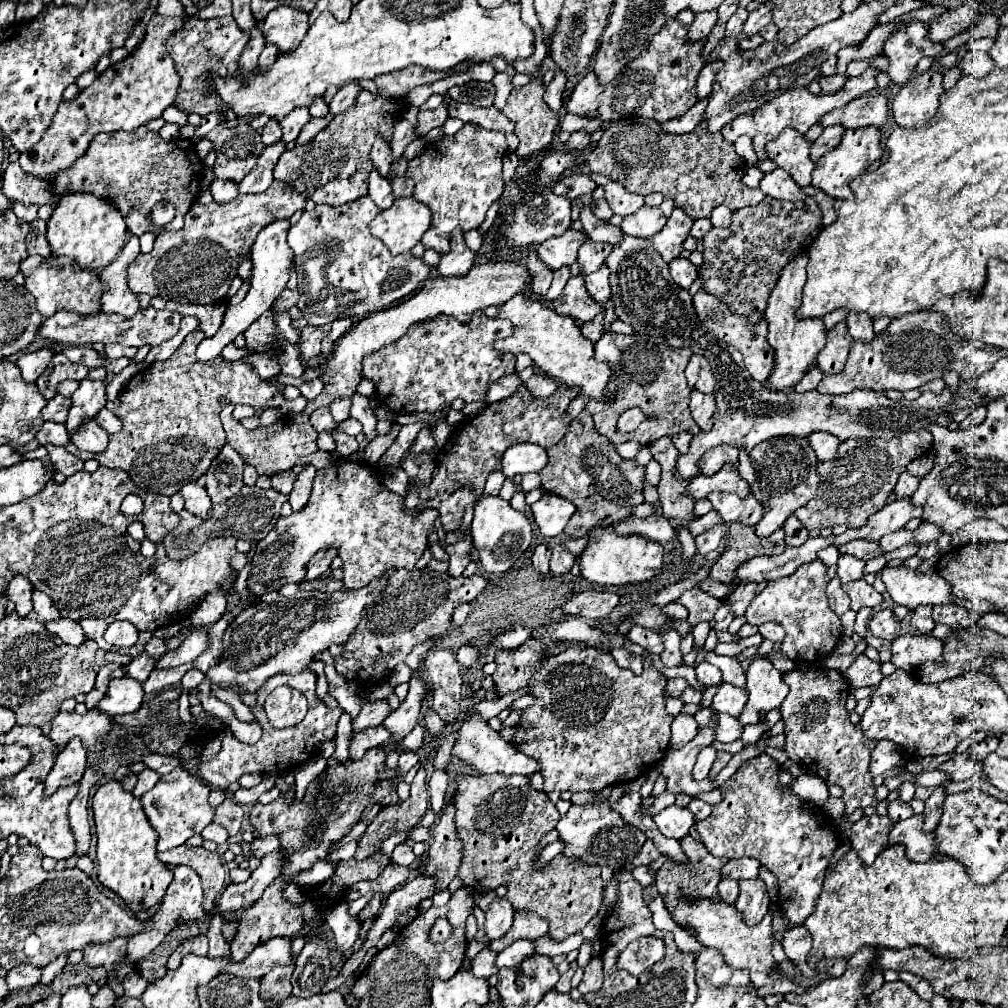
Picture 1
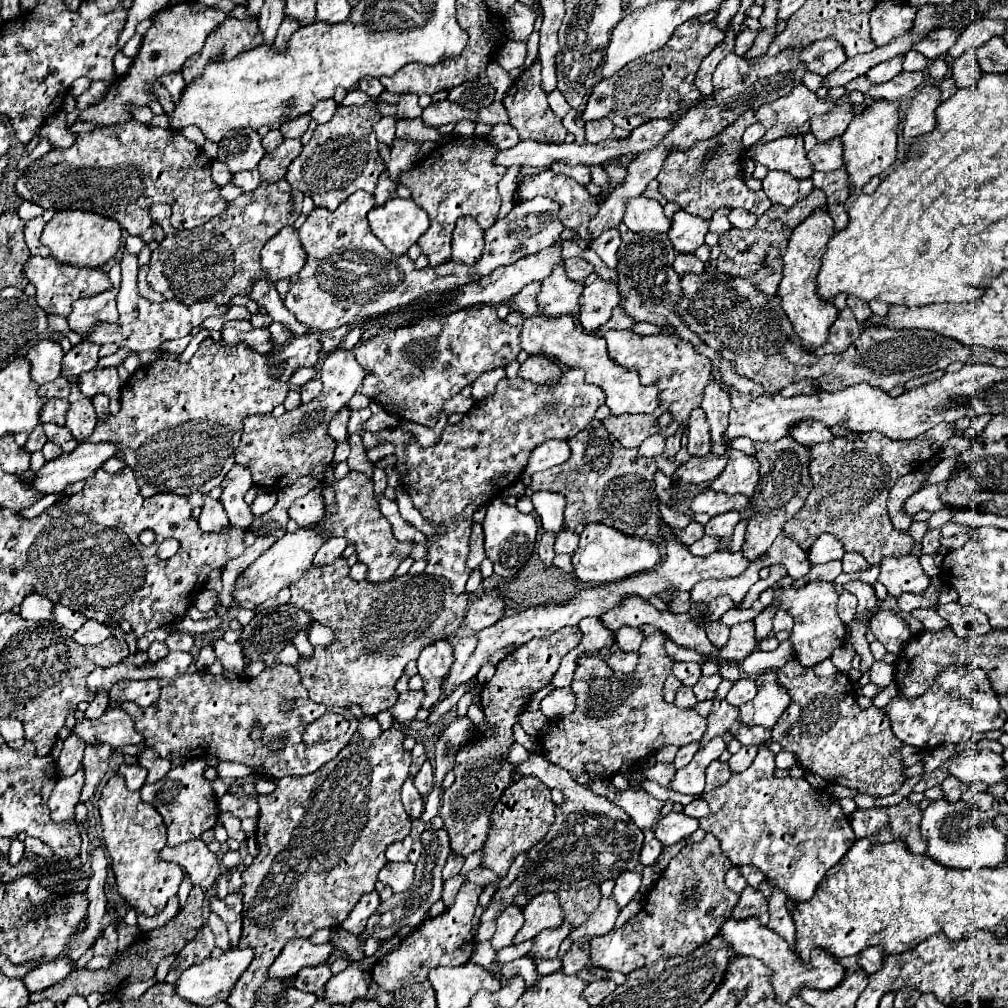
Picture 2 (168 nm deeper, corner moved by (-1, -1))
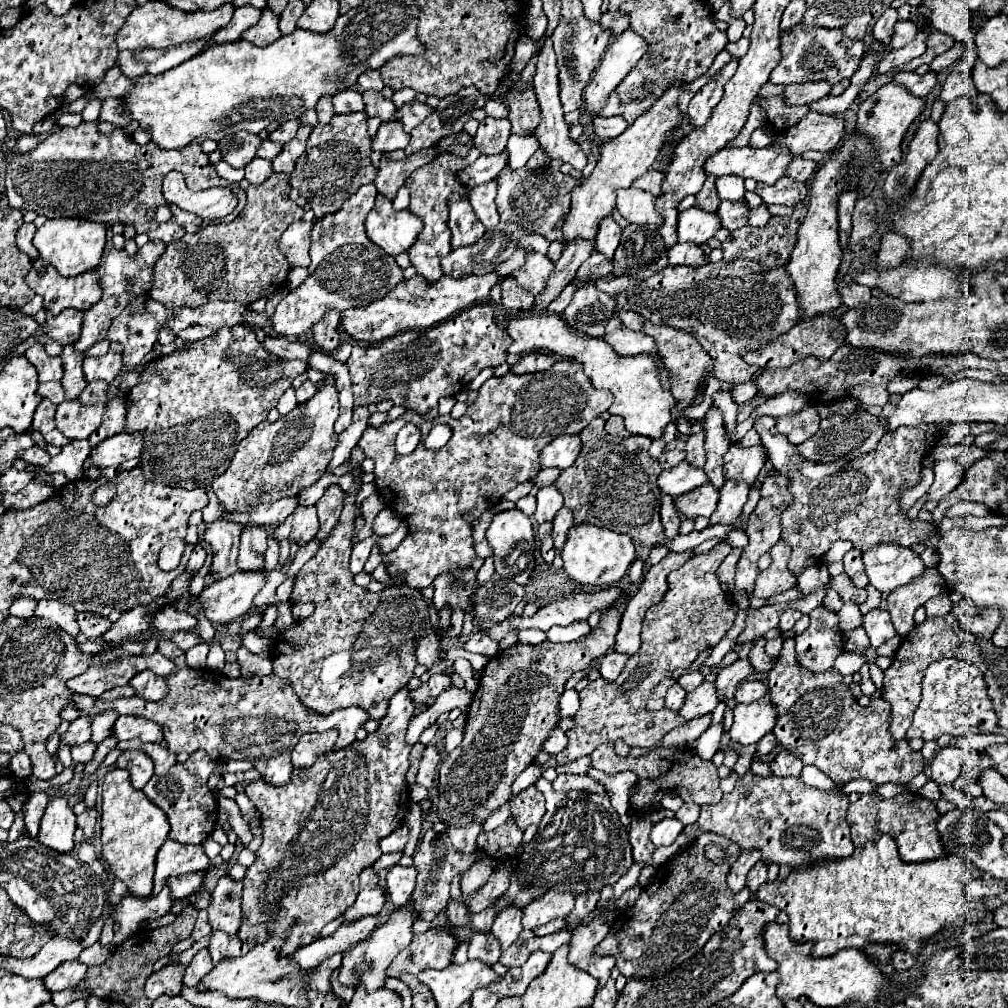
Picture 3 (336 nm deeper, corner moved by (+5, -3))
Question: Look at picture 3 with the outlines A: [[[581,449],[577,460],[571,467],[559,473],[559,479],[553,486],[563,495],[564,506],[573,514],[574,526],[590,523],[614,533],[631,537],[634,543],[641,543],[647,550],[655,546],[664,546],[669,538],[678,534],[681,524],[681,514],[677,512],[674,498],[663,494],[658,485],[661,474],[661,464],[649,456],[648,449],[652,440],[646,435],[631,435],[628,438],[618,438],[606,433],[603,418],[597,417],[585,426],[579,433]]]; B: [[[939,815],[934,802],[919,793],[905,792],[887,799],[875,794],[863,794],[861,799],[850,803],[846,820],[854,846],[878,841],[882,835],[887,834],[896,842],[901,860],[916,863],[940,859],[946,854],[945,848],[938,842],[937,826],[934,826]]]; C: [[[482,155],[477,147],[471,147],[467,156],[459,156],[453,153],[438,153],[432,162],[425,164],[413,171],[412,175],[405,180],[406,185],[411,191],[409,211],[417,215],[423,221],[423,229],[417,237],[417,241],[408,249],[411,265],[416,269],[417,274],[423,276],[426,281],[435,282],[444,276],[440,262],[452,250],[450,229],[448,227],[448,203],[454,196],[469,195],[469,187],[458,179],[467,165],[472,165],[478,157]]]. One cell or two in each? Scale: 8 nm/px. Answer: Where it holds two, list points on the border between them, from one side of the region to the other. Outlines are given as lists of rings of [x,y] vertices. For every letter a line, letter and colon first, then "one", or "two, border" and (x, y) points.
A: two, border (663, 494), (659, 500), (659, 518), (664, 532), (669, 537)
B: one
C: one

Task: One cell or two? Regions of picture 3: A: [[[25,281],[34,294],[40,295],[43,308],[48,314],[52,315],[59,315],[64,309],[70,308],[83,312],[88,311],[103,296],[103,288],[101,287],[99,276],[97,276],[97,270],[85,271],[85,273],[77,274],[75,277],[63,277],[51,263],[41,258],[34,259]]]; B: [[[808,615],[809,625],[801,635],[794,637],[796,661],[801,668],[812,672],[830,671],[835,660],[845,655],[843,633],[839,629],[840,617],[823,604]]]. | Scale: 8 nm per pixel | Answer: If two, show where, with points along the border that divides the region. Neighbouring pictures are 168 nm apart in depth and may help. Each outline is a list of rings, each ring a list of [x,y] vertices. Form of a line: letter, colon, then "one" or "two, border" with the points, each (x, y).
A: one
B: one

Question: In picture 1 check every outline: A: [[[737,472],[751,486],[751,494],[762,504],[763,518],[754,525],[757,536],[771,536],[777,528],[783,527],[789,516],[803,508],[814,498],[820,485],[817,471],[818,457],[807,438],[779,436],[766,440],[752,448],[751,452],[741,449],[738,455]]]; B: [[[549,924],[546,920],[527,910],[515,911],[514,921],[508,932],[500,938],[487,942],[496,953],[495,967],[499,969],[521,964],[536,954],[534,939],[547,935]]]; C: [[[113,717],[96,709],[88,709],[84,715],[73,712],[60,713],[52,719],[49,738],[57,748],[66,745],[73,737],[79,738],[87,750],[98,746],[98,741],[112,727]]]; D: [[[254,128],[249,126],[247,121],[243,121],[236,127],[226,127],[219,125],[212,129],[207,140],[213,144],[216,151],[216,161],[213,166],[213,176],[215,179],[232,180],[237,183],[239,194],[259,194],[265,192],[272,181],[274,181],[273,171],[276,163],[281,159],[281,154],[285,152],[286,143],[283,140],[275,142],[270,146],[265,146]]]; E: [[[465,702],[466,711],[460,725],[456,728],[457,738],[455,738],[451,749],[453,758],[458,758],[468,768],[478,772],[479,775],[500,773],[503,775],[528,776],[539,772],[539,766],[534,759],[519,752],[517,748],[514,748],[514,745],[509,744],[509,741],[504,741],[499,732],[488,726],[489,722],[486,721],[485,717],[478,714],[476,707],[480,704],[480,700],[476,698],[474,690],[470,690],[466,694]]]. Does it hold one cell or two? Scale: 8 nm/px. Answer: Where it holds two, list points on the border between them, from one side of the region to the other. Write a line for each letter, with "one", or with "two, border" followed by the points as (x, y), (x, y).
A: two, border (749, 453), (748, 459), (756, 478), (751, 487)
B: two, border (533, 940), (517, 939), (496, 953)
C: one
D: two, border (264, 147), (251, 170), (237, 183)
E: one

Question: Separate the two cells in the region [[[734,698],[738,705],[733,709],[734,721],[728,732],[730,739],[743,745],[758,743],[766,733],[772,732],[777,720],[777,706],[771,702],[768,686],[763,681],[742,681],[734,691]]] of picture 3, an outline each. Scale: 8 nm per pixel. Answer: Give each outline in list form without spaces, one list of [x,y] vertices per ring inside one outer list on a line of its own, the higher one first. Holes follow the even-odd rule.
[[[745,680],[737,685],[734,698],[737,704],[749,704],[767,694],[768,686],[763,681]]]
[[[767,692],[753,703],[736,705],[733,715],[733,725],[728,732],[730,739],[743,745],[756,744],[775,727],[777,706],[771,702]]]

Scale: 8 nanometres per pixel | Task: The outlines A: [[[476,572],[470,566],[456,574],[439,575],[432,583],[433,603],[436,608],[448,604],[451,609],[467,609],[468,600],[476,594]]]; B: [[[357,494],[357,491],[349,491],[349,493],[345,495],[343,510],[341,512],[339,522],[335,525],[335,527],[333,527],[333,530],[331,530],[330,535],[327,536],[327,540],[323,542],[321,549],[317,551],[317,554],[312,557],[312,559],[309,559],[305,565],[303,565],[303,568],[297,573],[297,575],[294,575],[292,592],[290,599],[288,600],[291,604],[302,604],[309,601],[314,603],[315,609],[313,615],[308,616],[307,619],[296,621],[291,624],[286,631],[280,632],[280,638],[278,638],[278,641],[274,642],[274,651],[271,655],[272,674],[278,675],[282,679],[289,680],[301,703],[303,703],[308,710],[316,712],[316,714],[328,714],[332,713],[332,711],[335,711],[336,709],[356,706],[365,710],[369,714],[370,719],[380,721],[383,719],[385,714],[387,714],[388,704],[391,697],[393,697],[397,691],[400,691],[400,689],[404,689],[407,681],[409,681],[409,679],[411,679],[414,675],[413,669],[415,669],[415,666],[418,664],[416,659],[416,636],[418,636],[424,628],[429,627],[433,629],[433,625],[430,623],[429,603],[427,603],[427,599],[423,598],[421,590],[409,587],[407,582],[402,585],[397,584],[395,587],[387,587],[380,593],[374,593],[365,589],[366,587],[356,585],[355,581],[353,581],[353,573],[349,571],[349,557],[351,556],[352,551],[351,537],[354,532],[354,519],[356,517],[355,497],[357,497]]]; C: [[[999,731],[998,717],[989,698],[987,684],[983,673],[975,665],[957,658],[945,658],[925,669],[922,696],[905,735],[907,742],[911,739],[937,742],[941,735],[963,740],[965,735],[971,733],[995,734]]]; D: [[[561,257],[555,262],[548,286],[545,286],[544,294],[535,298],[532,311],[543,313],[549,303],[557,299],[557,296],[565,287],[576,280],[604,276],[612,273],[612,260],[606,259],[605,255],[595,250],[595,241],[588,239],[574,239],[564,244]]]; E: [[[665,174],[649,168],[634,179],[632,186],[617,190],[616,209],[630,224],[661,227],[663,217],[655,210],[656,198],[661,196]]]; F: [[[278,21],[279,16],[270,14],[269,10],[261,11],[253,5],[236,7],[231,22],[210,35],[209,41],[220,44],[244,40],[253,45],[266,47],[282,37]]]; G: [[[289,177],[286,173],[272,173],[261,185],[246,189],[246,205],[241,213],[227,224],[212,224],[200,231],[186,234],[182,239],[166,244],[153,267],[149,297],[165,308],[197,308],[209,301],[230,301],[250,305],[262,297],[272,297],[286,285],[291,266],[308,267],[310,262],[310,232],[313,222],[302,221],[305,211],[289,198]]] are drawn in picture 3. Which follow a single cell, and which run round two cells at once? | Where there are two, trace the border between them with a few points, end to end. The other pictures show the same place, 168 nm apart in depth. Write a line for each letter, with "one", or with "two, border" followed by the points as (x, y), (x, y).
A: one
B: one
C: one
D: two, border (594, 249), (576, 269), (573, 277), (575, 280)
E: two, border (632, 187), (647, 190), (655, 198)
F: two, border (263, 11), (257, 22), (249, 26), (238, 37), (239, 39)
G: two, border (300, 220), (289, 224), (277, 239), (277, 249), (290, 266)

